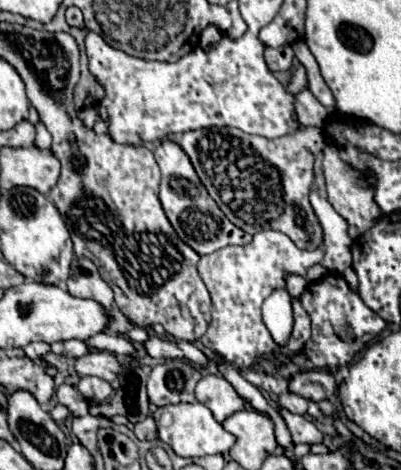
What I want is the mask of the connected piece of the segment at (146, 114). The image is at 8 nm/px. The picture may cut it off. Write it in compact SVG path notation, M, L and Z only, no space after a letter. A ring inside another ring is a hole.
M245 32L239 40L223 38L211 50L195 48L179 62L149 62L133 58L121 50L105 44L99 34L87 34L85 48L89 56L89 70L105 88L105 98L97 104L99 116L109 118L109 134L115 142L141 146L145 142L165 140L169 134L211 128L211 126L233 126L247 134L257 134L265 138L279 138L293 134L301 128L295 118L293 96L283 88L283 84L269 72L263 50L265 46L253 32Z

